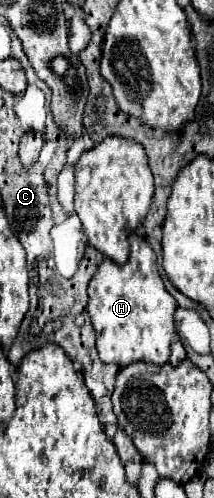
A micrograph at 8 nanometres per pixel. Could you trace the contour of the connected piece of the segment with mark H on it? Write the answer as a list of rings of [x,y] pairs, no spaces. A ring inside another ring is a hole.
[[[137,234],[135,244],[127,264],[119,266],[113,260],[105,258],[93,280],[89,282],[89,316],[97,334],[99,358],[107,364],[119,364],[121,368],[143,360],[151,364],[165,364],[169,360],[169,346],[177,340],[175,328],[175,298],[167,292],[159,272],[155,254],[149,242]]]

